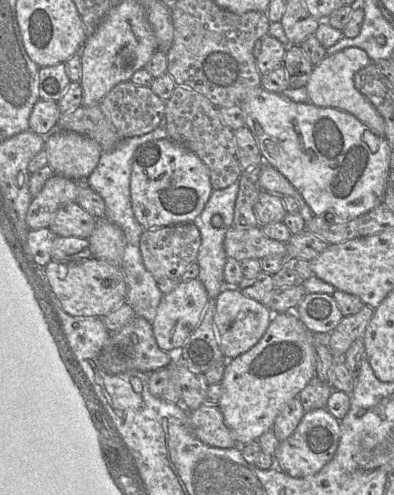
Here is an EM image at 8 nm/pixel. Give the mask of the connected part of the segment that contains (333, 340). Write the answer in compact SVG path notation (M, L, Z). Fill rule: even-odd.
M365 305L358 313L344 316L338 326L329 333L329 348L337 358L342 358L354 341L363 340L374 310Z

